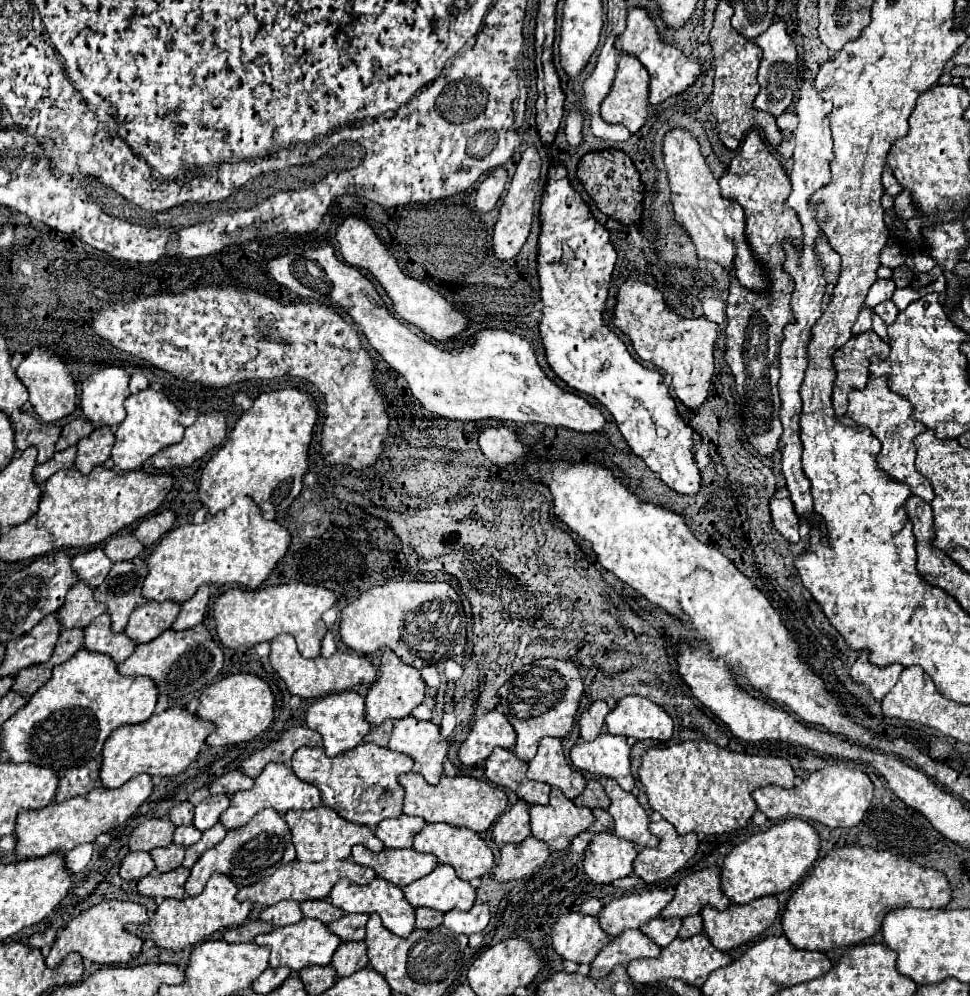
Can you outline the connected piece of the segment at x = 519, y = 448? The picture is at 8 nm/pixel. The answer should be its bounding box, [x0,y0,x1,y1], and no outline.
[479,427,529,467]

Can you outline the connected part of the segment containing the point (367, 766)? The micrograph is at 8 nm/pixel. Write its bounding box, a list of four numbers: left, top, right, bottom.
[291,743,415,827]

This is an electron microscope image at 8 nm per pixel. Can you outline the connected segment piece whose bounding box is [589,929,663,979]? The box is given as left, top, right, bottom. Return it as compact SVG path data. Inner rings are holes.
M627 931L621 933L619 937L615 937L607 947L603 947L603 951L599 951L599 955L595 957L595 961L591 963L591 977L601 979L607 973L611 973L611 969L615 965L629 965L635 959L645 959L645 957L659 957L663 951L663 947L659 947L653 939L649 939L647 935L643 937L641 931Z

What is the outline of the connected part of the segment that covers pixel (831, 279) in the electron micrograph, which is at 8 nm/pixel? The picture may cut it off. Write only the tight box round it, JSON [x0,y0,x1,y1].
[815,235,841,305]

